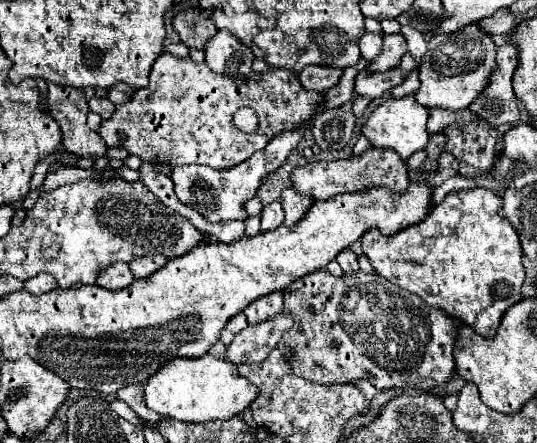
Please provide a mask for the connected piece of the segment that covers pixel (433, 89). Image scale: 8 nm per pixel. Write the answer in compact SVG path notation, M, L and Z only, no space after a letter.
M471 23L455 33L439 33L437 37L431 37L419 67L421 87L415 91L415 99L425 107L441 107L451 111L467 109L489 85L495 69L495 55L495 41L481 29L479 23Z

